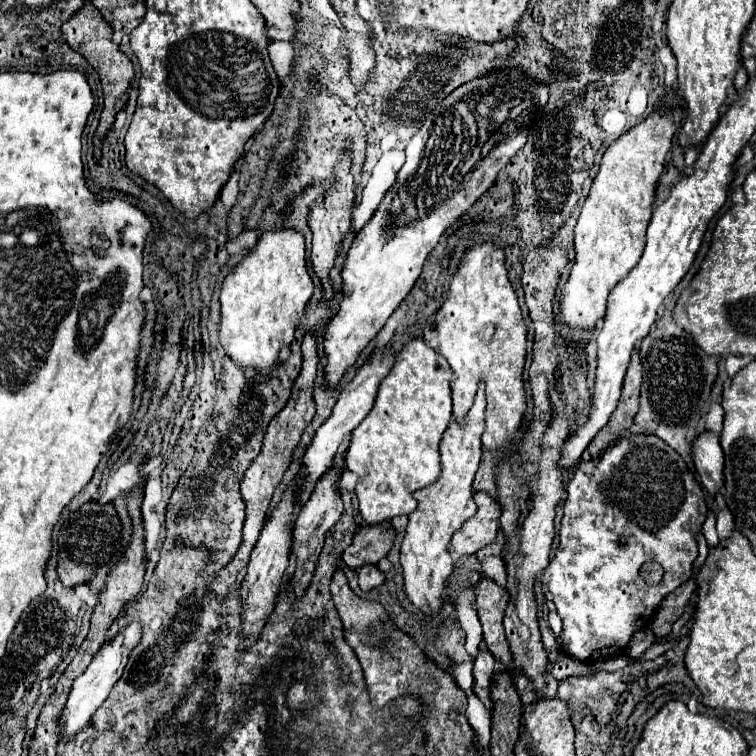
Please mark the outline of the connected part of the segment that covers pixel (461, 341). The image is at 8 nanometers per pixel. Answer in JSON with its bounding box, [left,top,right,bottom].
[424,242,528,450]

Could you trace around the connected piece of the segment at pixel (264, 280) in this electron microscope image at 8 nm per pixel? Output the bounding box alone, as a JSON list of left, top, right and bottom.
[220,228,314,368]

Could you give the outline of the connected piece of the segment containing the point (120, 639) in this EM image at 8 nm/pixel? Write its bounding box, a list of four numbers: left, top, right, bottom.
[58,622,142,742]

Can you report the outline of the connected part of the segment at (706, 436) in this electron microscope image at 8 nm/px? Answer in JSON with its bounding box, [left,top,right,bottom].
[692,430,724,496]

